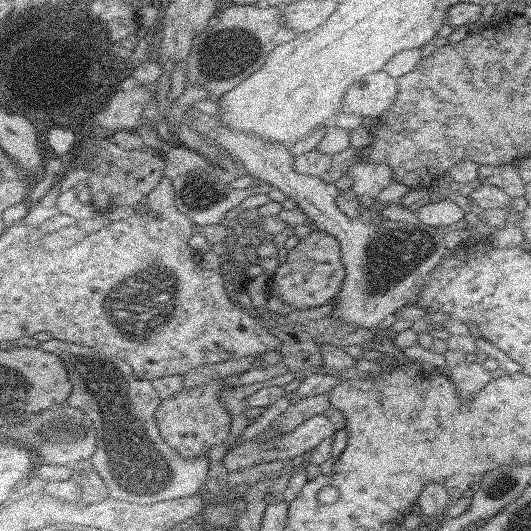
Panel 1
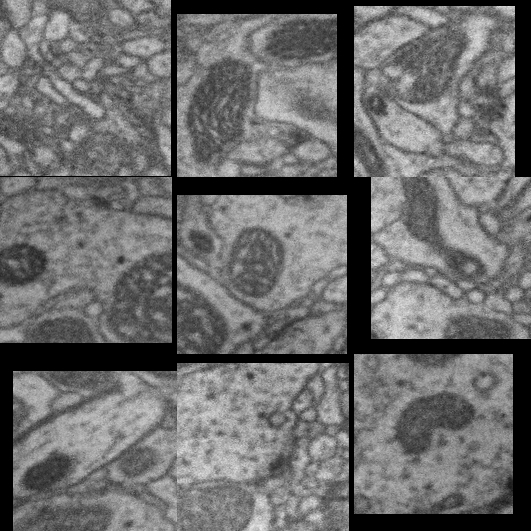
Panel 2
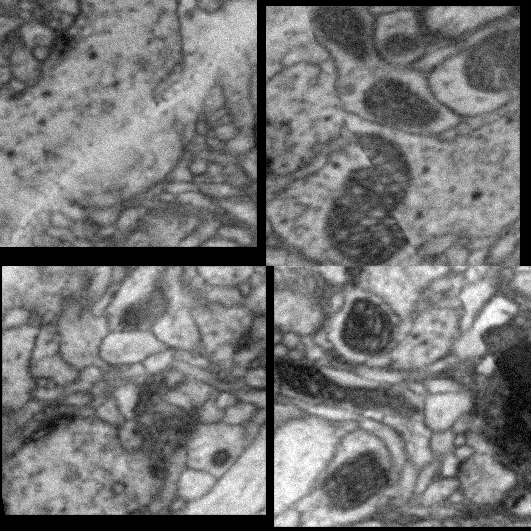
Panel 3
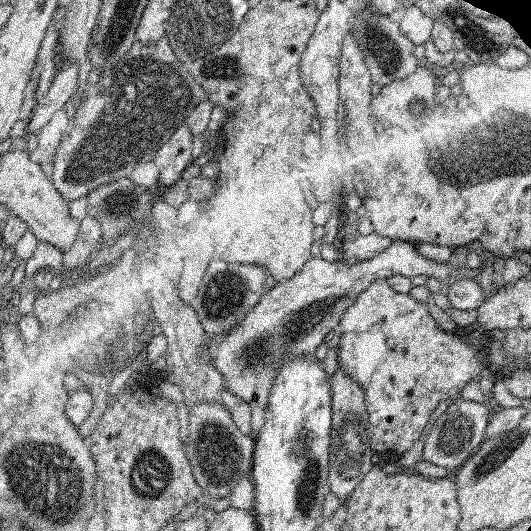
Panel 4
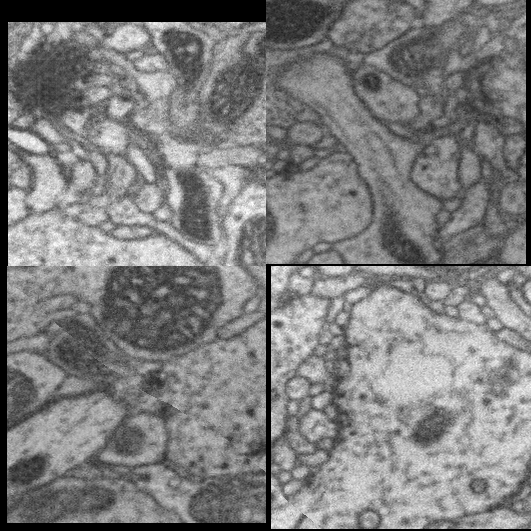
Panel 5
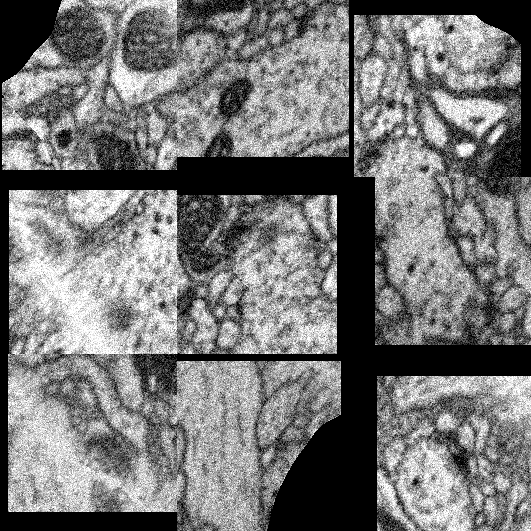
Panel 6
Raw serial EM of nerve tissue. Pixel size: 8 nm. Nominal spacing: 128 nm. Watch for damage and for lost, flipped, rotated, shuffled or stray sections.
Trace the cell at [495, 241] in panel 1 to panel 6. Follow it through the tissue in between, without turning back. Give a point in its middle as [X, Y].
[203, 339]

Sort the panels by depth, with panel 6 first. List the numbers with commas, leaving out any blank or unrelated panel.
6, 1, 3, 5, 2, 4

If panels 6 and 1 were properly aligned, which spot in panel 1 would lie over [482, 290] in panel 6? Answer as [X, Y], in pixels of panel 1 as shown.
[370, 403]

